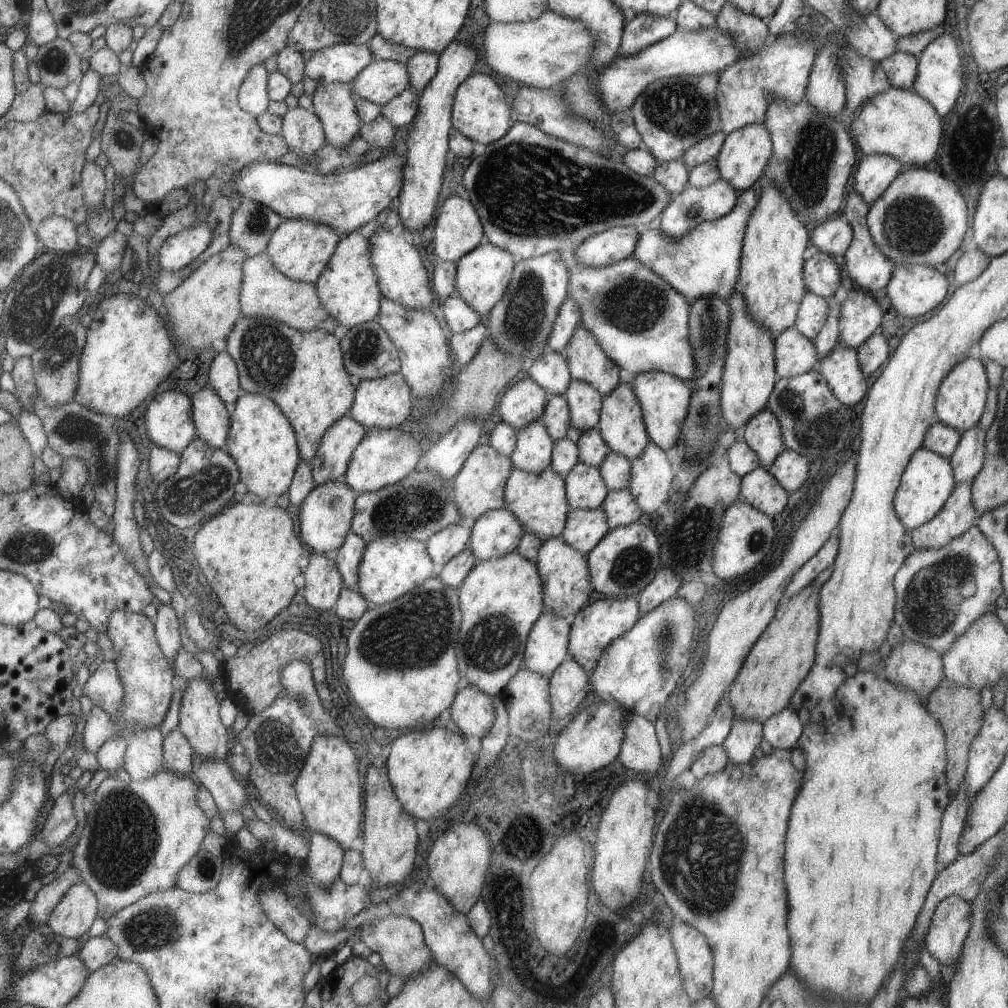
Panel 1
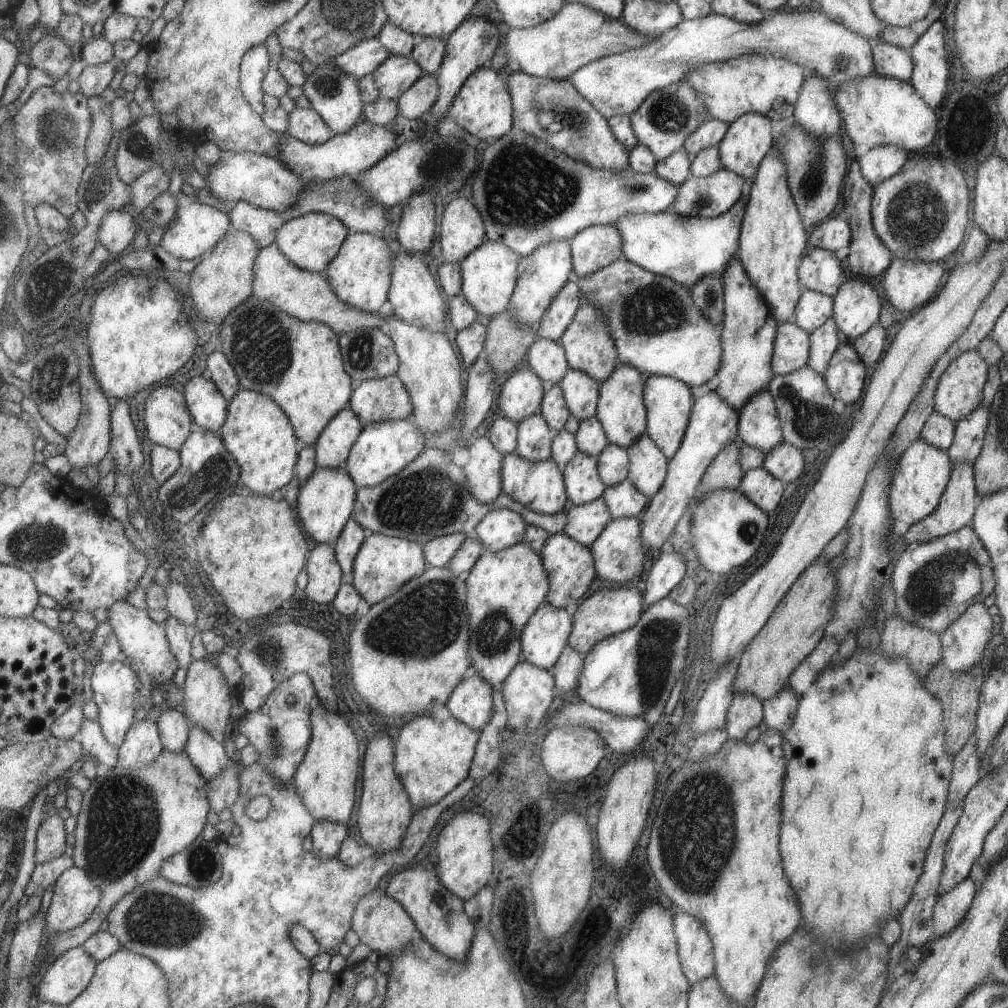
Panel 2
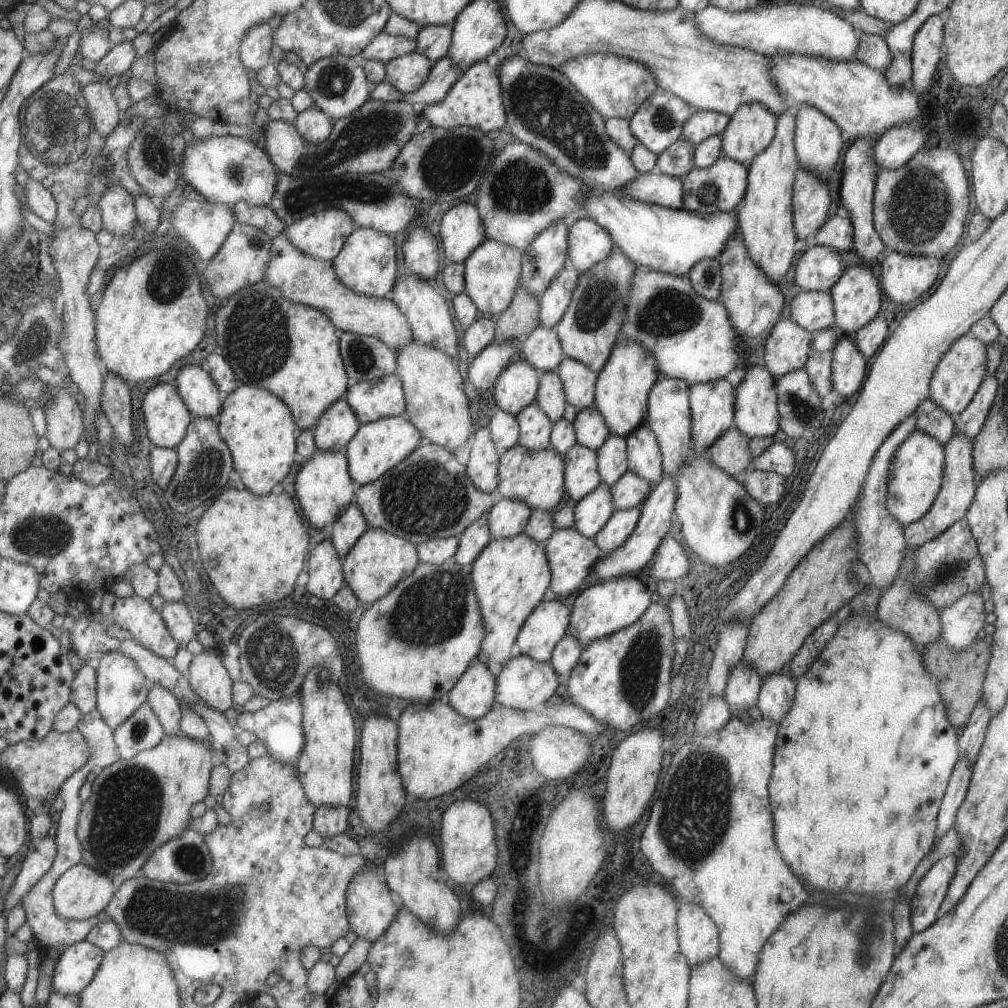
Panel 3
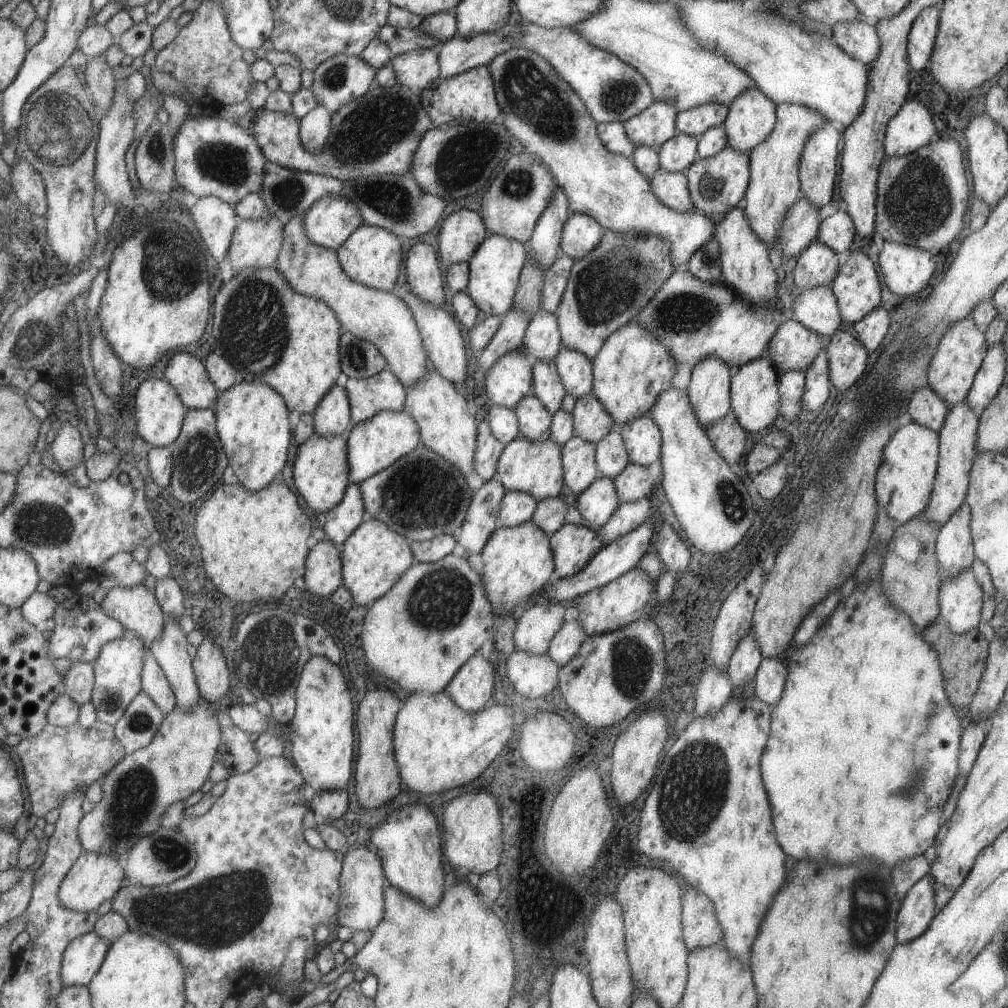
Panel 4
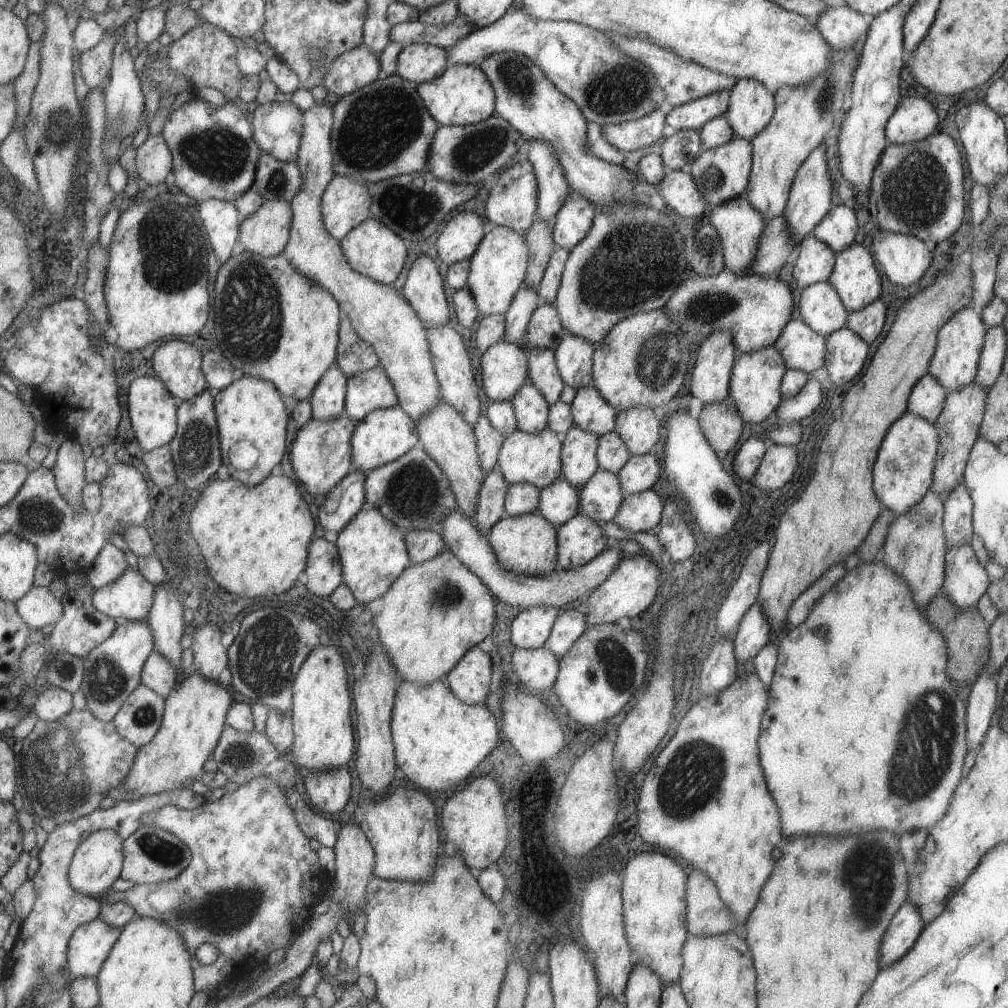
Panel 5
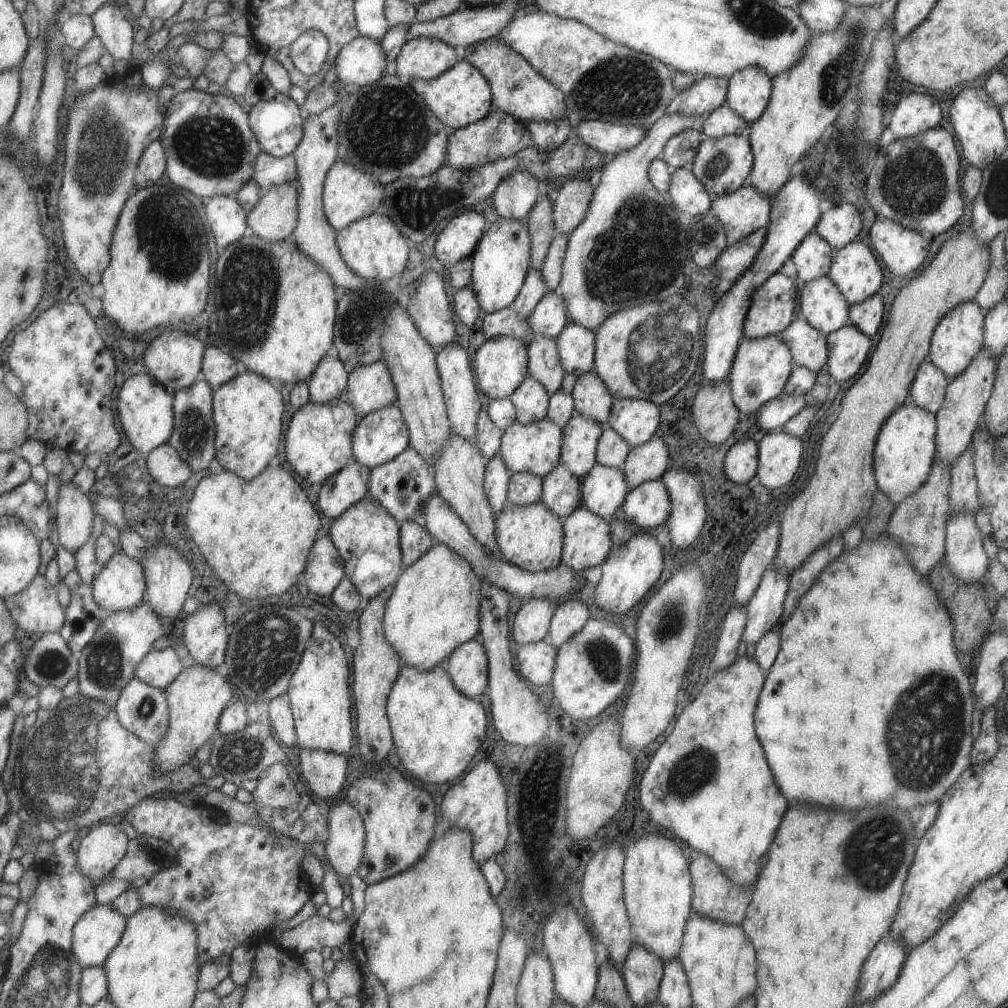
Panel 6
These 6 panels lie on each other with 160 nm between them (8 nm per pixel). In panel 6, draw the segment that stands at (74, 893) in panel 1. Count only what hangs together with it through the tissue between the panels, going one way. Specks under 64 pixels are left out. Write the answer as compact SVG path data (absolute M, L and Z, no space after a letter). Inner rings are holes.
M101 823L85 833L83 838L80 839L74 855L80 871L86 877L89 877L93 886L95 886L102 879L102 876L109 874L111 869L123 858L128 845L127 835L125 835L119 823Z

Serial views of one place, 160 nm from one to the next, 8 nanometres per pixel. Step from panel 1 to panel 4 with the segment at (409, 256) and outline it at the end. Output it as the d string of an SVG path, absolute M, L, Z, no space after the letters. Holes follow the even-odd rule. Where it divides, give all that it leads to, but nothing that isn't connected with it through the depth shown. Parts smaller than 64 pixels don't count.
M405 283L398 290L398 297L407 305L407 308L412 312L415 324L418 326L422 345L426 352L431 368L434 368L445 380L454 384L457 392L465 397L465 377L467 374L467 358L465 357L465 346L463 338L459 333L457 324L453 322L450 315L442 307L436 307L428 302L419 300Z

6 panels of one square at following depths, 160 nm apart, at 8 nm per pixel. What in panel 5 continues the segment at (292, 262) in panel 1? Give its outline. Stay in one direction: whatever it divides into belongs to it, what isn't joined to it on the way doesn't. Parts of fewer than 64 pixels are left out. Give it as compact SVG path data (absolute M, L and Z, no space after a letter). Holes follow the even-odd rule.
M334 174L321 195L320 211L325 230L341 240L355 225L370 218L371 195L366 183Z

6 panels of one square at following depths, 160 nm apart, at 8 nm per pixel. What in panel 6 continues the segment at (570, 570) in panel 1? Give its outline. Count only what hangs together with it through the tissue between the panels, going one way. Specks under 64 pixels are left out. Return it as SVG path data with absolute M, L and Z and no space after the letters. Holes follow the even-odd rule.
M582 504L561 519L564 532L561 562L576 572L601 564L612 547L607 521Z

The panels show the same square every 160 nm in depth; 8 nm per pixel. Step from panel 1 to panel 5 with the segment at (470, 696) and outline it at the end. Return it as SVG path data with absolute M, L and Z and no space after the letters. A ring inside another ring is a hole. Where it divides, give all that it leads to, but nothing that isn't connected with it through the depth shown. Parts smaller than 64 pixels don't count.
M475 645L463 653L442 680L462 703L488 704L491 658Z

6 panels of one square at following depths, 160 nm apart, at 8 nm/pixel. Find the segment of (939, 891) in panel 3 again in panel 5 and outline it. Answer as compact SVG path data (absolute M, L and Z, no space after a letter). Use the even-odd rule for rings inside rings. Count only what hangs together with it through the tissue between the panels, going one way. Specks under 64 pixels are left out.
M904 901L891 917L881 937L878 950L879 970L899 960L913 946L923 926L917 909L909 901Z

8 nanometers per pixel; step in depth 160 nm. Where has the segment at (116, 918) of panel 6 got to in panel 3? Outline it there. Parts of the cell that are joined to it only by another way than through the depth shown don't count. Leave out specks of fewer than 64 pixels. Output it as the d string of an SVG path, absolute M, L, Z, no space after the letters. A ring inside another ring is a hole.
M87 939L74 942L57 956L53 974L52 990L59 994L79 994L93 978L104 952Z

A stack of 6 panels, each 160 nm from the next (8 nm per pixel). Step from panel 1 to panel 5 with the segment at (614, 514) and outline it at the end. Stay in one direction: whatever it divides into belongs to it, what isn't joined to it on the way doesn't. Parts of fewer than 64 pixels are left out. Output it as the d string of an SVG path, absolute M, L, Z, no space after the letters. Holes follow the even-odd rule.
M653 453L630 455L617 473L625 494L643 492L651 488L659 476L659 462Z

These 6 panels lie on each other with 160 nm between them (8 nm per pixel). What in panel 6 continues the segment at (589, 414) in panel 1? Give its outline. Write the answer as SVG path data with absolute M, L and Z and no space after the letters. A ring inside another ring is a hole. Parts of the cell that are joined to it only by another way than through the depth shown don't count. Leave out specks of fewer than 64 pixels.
M569 320L563 330L556 336L558 357L565 373L574 374L576 378L594 368L594 332L579 323Z

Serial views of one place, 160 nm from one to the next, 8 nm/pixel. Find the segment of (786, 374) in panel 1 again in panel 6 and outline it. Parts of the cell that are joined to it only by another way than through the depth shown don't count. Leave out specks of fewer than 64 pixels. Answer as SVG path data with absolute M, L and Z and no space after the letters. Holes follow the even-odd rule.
M804 318L791 321L777 336L789 347L793 364L808 368L816 374L824 372L828 357L826 335L813 328Z

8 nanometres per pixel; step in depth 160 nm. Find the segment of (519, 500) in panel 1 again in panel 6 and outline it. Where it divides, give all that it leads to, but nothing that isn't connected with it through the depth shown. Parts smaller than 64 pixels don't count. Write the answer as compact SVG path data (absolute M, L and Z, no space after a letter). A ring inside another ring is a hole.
M546 416L531 424L521 424L516 420L511 426L502 430L498 454L503 459L505 466L507 466L512 473L528 472L543 478L548 472L551 472L551 470L555 468L556 464L560 463L561 443L562 429Z

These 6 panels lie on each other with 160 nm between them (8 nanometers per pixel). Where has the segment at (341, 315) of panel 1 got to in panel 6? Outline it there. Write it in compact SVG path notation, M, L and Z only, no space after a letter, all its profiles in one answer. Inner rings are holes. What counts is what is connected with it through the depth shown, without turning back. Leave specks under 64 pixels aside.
M380 211L350 222L336 231L336 247L341 260L349 270L367 281L385 282L395 275L398 276L407 264L407 244L409 240L399 232L393 221Z

